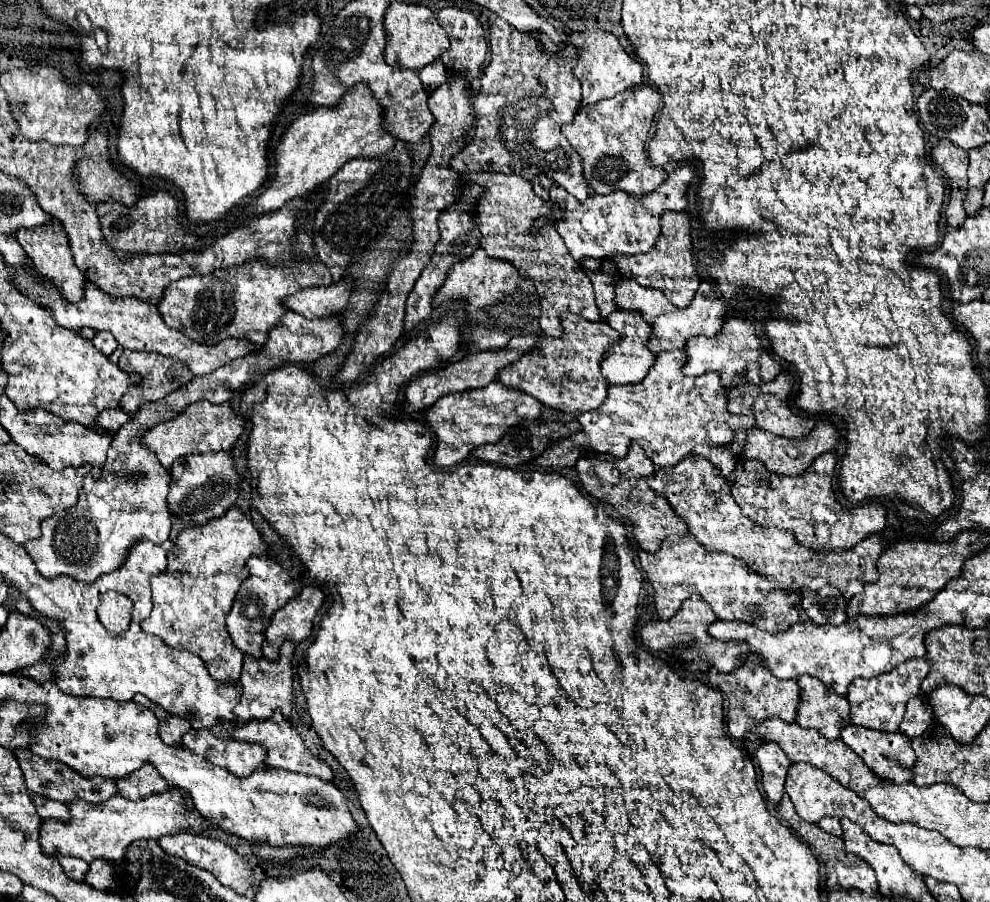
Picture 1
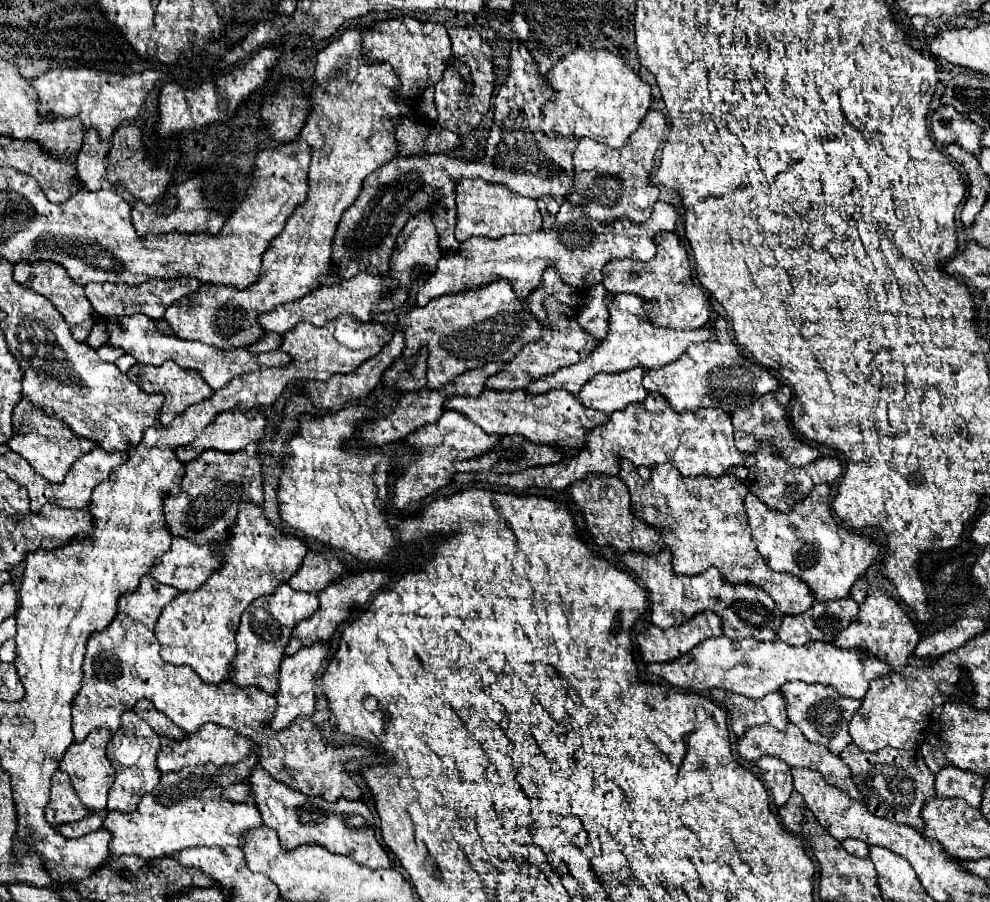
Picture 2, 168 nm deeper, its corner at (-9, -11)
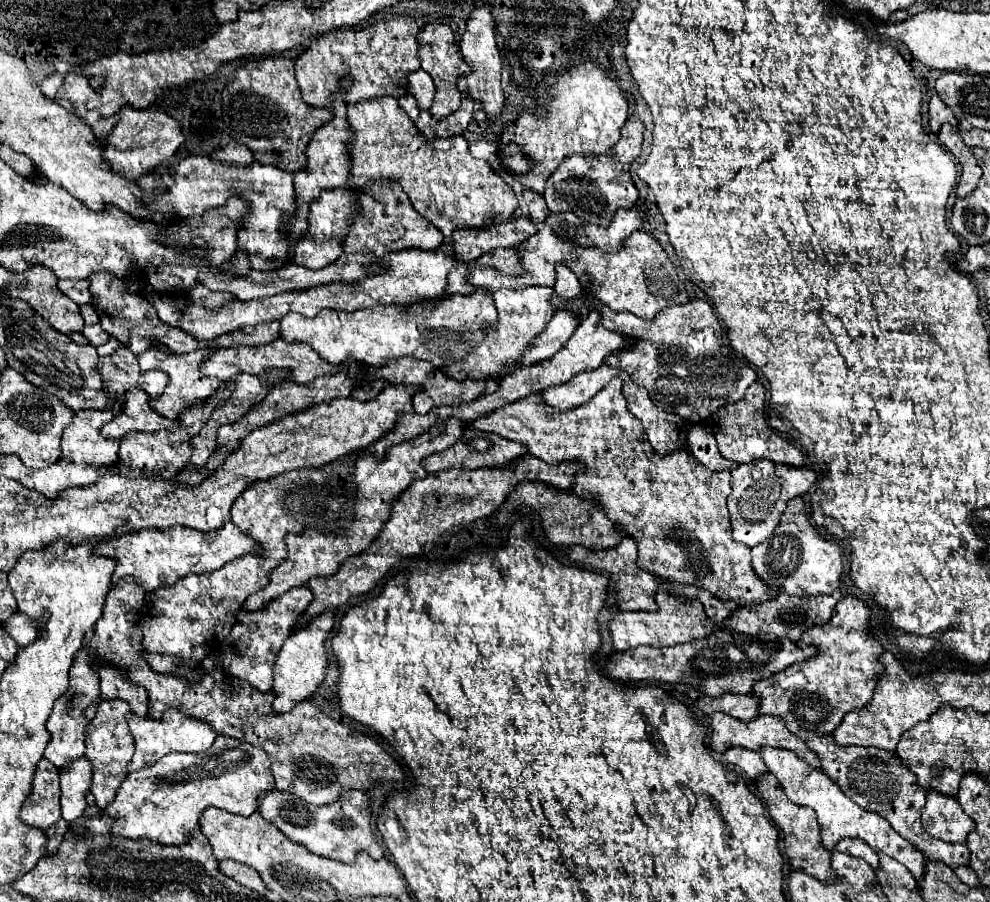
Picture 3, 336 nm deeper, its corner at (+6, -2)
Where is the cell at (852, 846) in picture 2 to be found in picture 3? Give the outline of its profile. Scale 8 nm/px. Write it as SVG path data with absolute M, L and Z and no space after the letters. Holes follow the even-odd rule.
M844 838L844 840L840 840L840 842L834 846L834 850L846 852L846 854L850 854L850 856L864 858L864 860L870 862L872 866L878 864L878 856L876 856L876 852L874 852L872 848L868 848L866 842L862 842L860 838L858 838L858 840L854 840L854 838Z

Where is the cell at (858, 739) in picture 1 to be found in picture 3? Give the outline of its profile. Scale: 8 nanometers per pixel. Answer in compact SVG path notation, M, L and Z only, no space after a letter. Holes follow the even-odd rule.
M820 736L806 742L822 760L822 770L828 774L840 790L858 806L868 812L878 812L884 816L892 828L902 834L916 850L920 850L928 860L940 860L948 868L956 870L958 866L968 866L970 852L966 844L948 844L932 838L924 832L920 822L920 810L926 804L926 790L918 784L916 774L900 762L900 756L876 746L840 746L832 736Z

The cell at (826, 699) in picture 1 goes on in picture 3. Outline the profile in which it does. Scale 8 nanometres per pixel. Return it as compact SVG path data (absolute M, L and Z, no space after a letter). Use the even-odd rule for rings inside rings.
M846 596L836 604L834 614L826 624L808 628L802 634L800 644L814 644L820 650L818 658L800 662L800 664L792 664L786 670L778 672L770 678L758 680L752 694L760 698L760 714L780 716L792 734L796 734L802 740L810 740L816 736L832 734L838 728L838 724L842 722L846 712L866 706L872 698L872 690L876 688L876 678L884 672L884 664L880 662L880 654L884 652L884 648L870 630L870 620L872 620L870 612L872 612L872 608L864 600L860 600L858 596Z

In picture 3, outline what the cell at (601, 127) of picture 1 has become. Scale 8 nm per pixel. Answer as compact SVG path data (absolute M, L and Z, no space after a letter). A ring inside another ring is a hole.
M630 116L622 126L622 138L604 154L572 154L546 180L544 198L550 212L574 212L584 222L606 226L618 208L632 208L638 200L638 190L630 178L630 166L640 156L644 124Z

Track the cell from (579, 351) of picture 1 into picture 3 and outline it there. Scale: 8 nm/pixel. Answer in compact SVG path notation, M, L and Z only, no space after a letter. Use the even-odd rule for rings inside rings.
M528 286L524 290L508 290L508 288L496 290L494 292L494 302L498 310L496 328L486 334L484 342L472 354L442 370L456 380L464 380L464 378L484 380L490 378L492 374L506 374L514 370L516 362L522 360L522 354L528 350L528 346L532 346L532 342L542 334L542 330L552 320L552 314L556 312L556 308L550 304L552 294L554 290L548 286Z

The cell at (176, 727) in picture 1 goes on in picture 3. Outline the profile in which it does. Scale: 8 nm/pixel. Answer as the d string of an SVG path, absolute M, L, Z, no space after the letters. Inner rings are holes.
M104 666L104 670L100 670L100 698L102 700L122 698L130 704L134 714L146 716L148 702L146 702L146 698L142 700L140 692L146 692L146 690L140 686L128 684L124 674L120 674L120 670L112 670L112 666Z

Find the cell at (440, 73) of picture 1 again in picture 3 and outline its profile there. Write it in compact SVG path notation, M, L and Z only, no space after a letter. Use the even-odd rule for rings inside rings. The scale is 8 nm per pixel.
M406 94L406 96L402 96L402 98L398 100L398 104L400 104L408 114L410 114L412 120L418 118L420 110L418 110L418 104L416 104L416 98L414 98L414 96L408 96L408 94Z

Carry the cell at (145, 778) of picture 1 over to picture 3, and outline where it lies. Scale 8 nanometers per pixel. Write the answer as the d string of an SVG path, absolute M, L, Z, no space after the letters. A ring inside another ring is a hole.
M102 700L96 716L92 718L88 726L88 738L86 738L86 758L90 758L94 774L92 774L92 786L90 792L96 798L96 806L104 810L104 806L112 804L116 798L118 788L128 776L128 760L132 760L134 754L134 742L128 728L126 714L130 712L130 706L124 700Z

